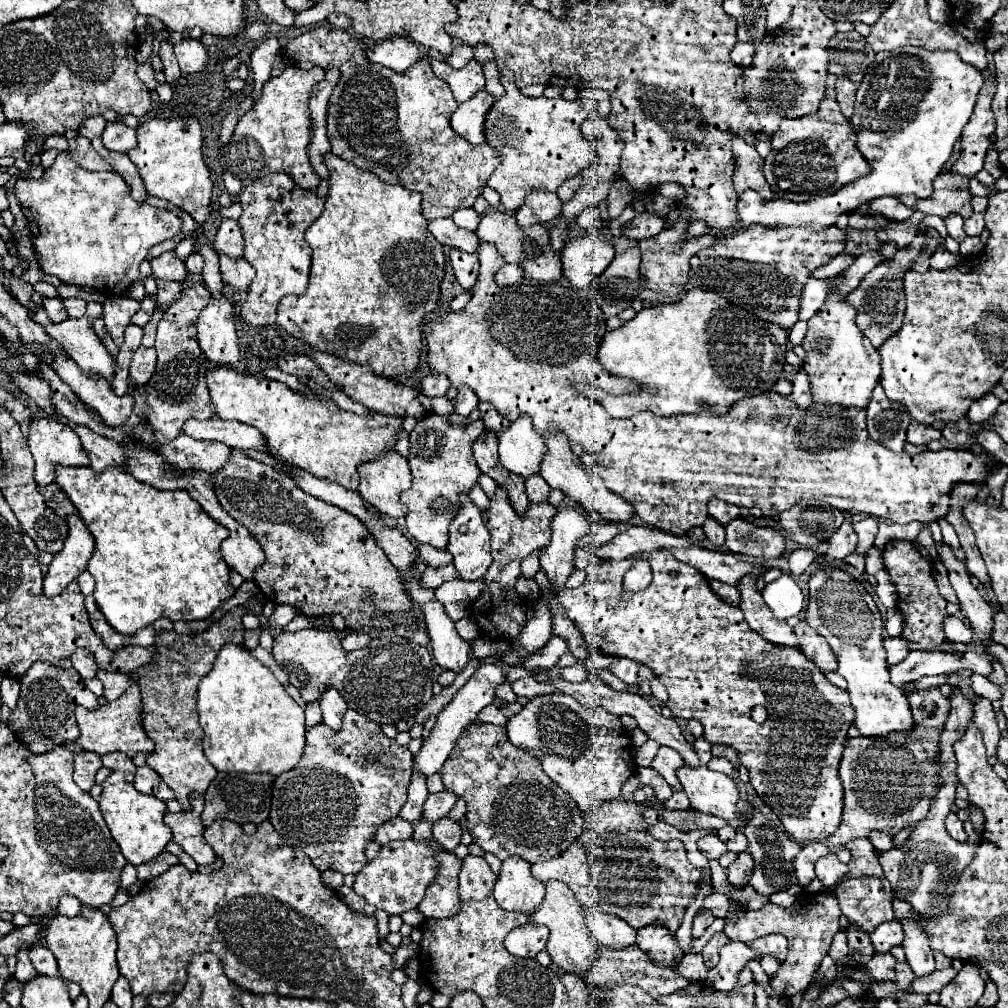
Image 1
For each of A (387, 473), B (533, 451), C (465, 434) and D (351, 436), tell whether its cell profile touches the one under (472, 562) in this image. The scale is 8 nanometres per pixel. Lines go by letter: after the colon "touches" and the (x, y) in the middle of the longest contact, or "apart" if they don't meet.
A: apart
B: apart
C: touches (454, 517)
D: apart

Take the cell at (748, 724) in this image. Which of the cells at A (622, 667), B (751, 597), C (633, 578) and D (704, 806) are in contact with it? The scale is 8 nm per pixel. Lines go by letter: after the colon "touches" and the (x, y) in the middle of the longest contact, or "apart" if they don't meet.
A: touches (628, 659)
B: touches (768, 641)
C: touches (627, 571)
D: touches (707, 740)

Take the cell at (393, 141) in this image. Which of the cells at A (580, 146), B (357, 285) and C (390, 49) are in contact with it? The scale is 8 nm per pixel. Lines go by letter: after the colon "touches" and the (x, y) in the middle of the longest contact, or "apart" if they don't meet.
A: touches (499, 159)
B: touches (384, 181)
C: touches (387, 66)

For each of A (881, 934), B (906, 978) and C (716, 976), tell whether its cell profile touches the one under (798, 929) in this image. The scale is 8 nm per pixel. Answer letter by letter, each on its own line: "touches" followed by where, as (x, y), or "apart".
A: apart
B: apart
C: touches (739, 941)

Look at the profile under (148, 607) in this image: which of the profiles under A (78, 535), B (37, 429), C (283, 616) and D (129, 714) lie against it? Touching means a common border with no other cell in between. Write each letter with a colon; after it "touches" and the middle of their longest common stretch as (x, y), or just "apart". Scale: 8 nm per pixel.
A: touches (91, 535)
B: touches (67, 465)
C: apart
D: apart

